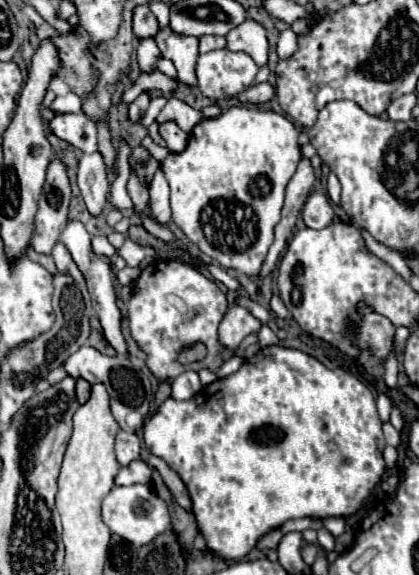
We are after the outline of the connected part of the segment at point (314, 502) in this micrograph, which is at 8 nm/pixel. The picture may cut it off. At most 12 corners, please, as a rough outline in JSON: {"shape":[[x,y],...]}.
{"shape":[[265,347],[145,445],[207,549],[349,517],[385,473],[374,391]]}

